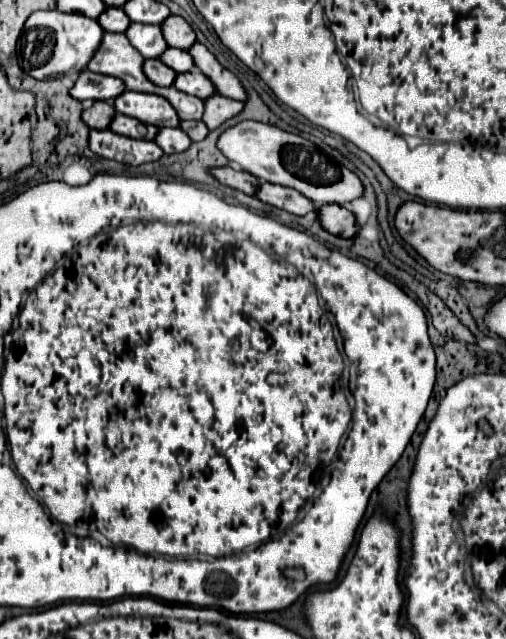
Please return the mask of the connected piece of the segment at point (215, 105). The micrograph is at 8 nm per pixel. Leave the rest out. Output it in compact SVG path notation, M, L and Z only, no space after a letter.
M210 96L208 100L204 100L204 116L202 116L202 122L214 130L218 128L222 122L230 120L232 116L236 116L240 110L242 110L242 102L238 100L232 100L232 98L224 98L224 96Z

